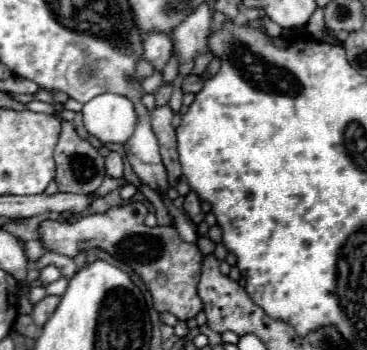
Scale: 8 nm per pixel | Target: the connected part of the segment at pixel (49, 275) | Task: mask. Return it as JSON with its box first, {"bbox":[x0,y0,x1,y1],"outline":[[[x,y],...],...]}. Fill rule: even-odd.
{"bbox":[39,266,61,286],"outline":[[[45,266],[45,268],[41,270],[41,274],[39,274],[39,280],[41,280],[43,286],[47,286],[47,284],[59,280],[59,278],[61,278],[61,272],[59,272],[55,266]]]}

